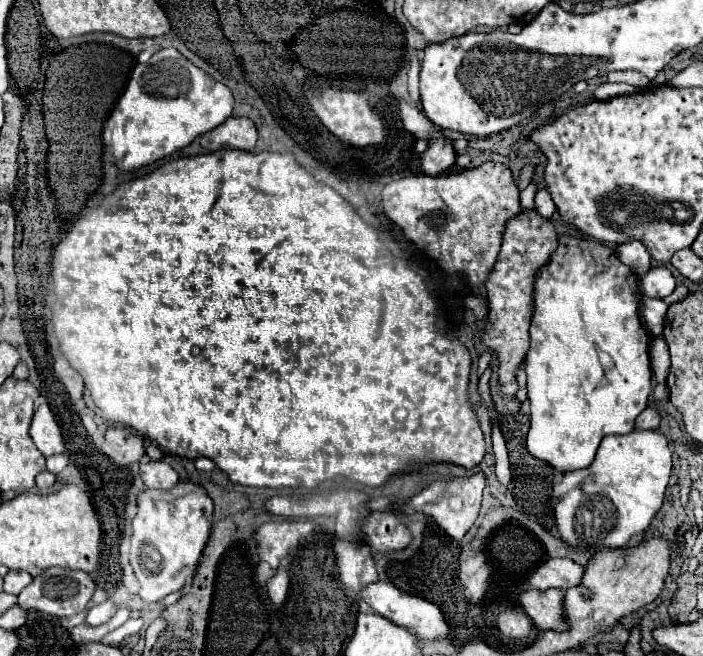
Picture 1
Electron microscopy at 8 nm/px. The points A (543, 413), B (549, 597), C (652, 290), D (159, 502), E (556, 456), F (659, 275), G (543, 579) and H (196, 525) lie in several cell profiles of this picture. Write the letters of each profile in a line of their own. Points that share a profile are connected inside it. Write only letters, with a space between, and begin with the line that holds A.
A E
B
C F
D H
G

